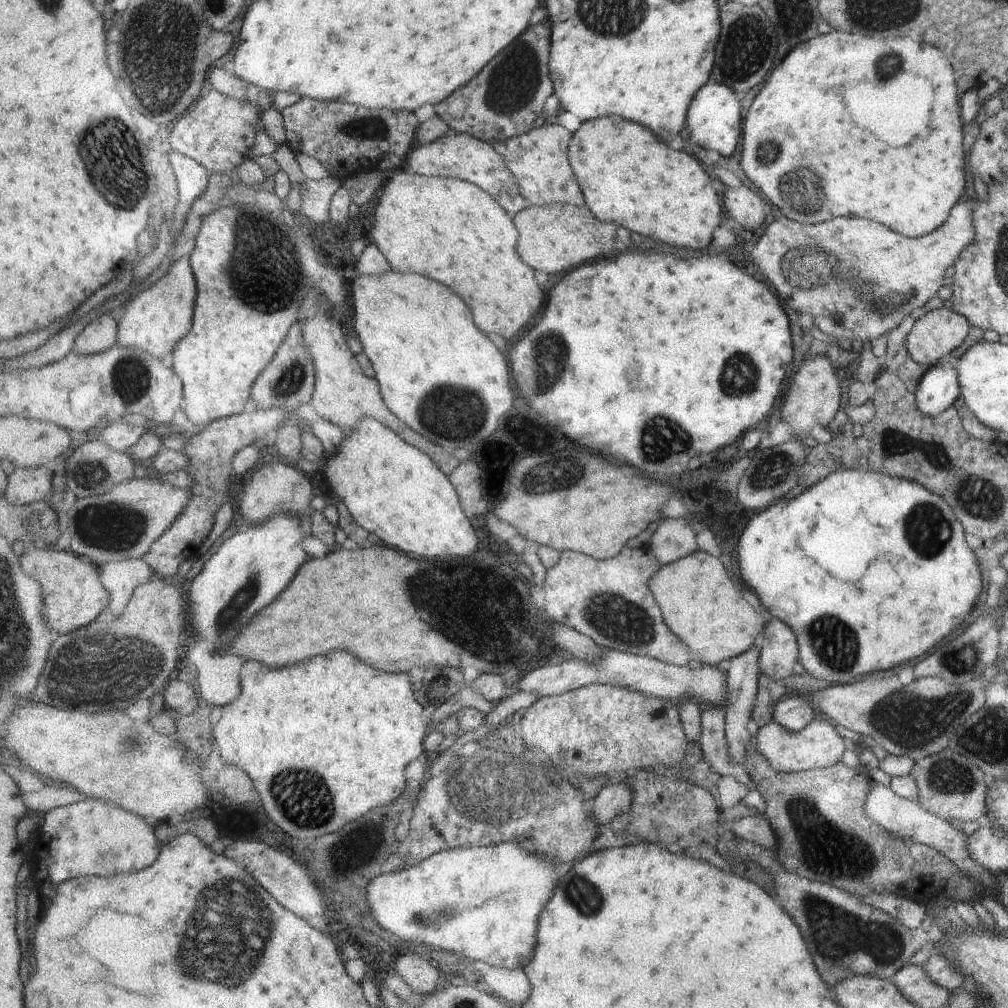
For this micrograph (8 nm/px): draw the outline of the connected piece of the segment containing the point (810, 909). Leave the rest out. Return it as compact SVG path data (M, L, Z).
M768 862L768 865L773 873L774 889L777 894L776 901L779 908L789 914L793 924L803 934L809 956L811 956L821 980L827 986L833 986L833 984L855 975L869 975L890 981L896 971L909 964L909 958L920 948L918 942L910 937L911 930L896 922L889 915L862 904L858 897L848 895L832 886L788 873L773 865L772 862Z

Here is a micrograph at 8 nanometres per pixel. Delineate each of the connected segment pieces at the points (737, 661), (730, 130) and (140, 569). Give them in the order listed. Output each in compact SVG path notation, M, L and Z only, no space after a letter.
M752 646L749 650L734 656L729 659L727 668L724 670L726 674L726 685L728 688L728 695L726 696L726 704L724 708L724 735L727 741L728 753L732 758L732 761L739 763L745 768L747 774L750 769L744 762L744 750L751 748L749 742L749 735L745 731L745 725L750 720L750 714L748 708L754 705L755 694L757 687L761 682L758 677L758 652L759 648Z
M715 82L705 83L693 96L690 110L687 113L686 126L690 130L690 139L693 144L730 158L737 146L739 130L742 130L739 102L733 96L733 90L725 85L715 84Z
M142 558L117 561L101 565L99 578L101 578L103 588L109 591L108 607L111 610L111 613L115 617L121 616L124 613L126 606L130 603L131 597L137 588L151 582L153 577L155 577L154 570Z

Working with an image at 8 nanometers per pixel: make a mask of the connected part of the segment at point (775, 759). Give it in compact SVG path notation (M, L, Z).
M814 717L800 731L789 732L775 722L758 728L754 747L771 766L780 773L796 773L811 769L824 769L840 761L845 746L833 727L820 717Z

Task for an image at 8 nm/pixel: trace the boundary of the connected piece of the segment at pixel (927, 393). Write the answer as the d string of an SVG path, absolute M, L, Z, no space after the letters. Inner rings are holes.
M944 358L938 365L927 369L917 381L914 403L921 414L935 416L951 407L958 397L955 369L951 367L951 361Z

